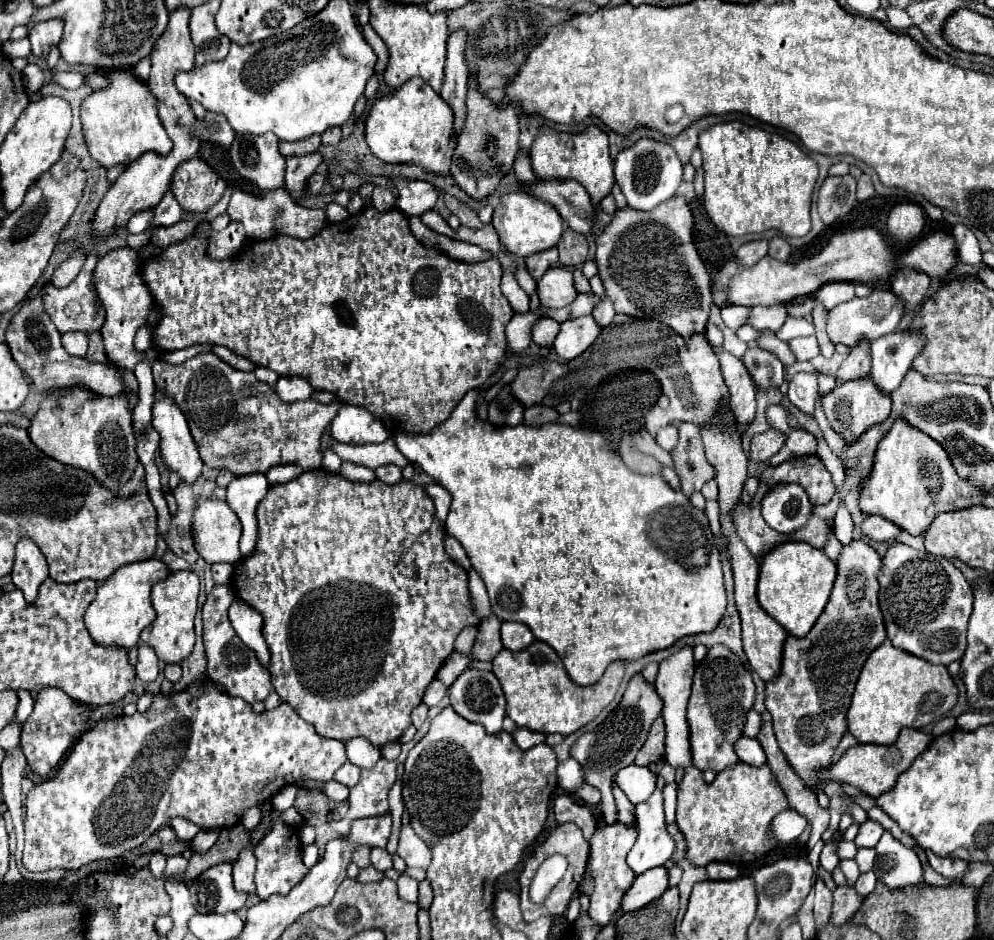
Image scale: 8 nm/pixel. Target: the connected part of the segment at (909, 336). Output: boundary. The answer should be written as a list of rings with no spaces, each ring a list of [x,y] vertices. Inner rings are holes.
[[[910,328],[874,340],[870,370],[874,384],[886,394],[896,390],[924,344],[926,340],[922,340],[922,332],[910,332]]]

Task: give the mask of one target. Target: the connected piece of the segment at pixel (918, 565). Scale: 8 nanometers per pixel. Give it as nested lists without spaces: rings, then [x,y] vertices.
[[[892,544],[884,556],[884,566],[878,574],[880,580],[880,610],[884,614],[888,638],[902,650],[934,662],[948,666],[962,658],[966,650],[966,628],[972,614],[972,594],[968,592],[968,580],[964,574],[942,556],[930,552],[918,552],[906,544]]]

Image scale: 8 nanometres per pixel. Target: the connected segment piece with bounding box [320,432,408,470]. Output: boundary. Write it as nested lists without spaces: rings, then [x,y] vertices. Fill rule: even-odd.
[[[324,432],[322,440],[320,440],[322,454],[326,454],[326,450],[332,450],[344,462],[360,464],[360,466],[366,466],[372,470],[376,470],[378,466],[384,466],[384,464],[396,464],[396,466],[404,468],[408,464],[408,460],[396,448],[398,446],[394,444],[392,436],[388,436],[382,444],[364,444],[364,446],[350,446],[350,444],[346,446],[346,444],[334,442],[328,432]]]

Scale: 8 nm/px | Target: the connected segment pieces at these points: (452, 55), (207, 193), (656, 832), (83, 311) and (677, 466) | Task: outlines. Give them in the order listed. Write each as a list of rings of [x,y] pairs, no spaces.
[[[462,28],[452,30],[452,34],[448,38],[448,60],[446,60],[444,86],[440,90],[440,96],[454,112],[456,132],[462,130],[462,124],[466,118],[468,64],[466,64],[464,52],[466,52],[466,30],[462,30]]]
[[[192,158],[178,166],[170,190],[184,210],[206,212],[222,198],[226,182],[204,160]]]
[[[662,790],[636,806],[638,820],[638,840],[630,850],[626,862],[634,874],[642,874],[648,868],[664,866],[676,852],[676,842],[666,830],[664,808],[662,808]]]
[[[92,244],[92,252],[90,256],[86,258],[86,264],[82,268],[82,272],[78,274],[78,278],[66,286],[66,288],[56,288],[54,284],[46,282],[44,284],[44,310],[46,314],[50,316],[50,320],[54,322],[54,326],[58,328],[58,332],[72,332],[72,330],[84,330],[84,332],[98,332],[104,324],[104,318],[106,318],[106,310],[100,306],[96,308],[96,300],[98,300],[98,294],[92,286],[92,270],[98,262],[98,246]]]
[[[684,422],[678,426],[680,430],[680,442],[672,450],[674,458],[674,470],[680,478],[682,492],[690,496],[692,492],[698,492],[708,480],[714,478],[714,466],[706,460],[700,434],[694,432],[694,424]]]

